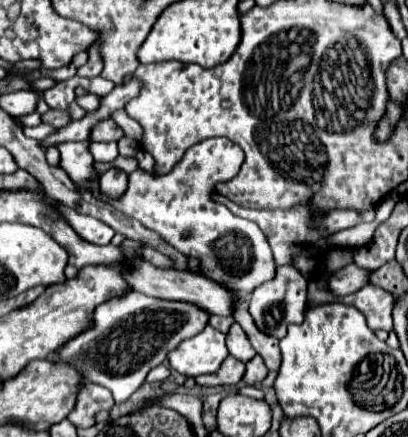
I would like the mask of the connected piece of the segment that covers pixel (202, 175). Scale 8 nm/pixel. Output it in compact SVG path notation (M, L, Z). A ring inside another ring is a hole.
M214 137L190 147L184 159L166 175L136 169L130 173L126 193L118 199L112 199L100 191L100 173L94 169L90 143L92 141L86 139L56 145L60 151L60 167L68 173L78 189L86 189L96 199L122 211L126 217L138 219L144 227L156 231L166 243L174 245L184 255L200 259L202 273L230 289L252 293L254 287L274 277L276 265L266 235L256 227L256 223L234 215L226 205L220 205L212 199L216 185L230 181L240 171L244 161L242 149L230 139Z

